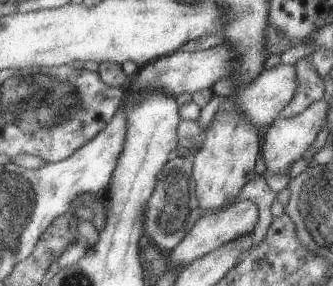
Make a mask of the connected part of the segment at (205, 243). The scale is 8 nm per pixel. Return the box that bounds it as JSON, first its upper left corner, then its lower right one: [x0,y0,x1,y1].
[162,200,258,269]

